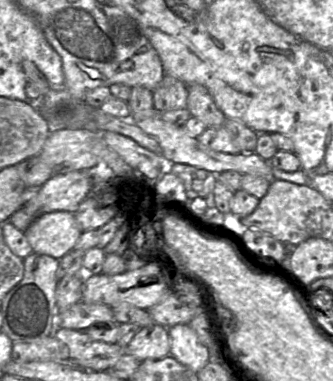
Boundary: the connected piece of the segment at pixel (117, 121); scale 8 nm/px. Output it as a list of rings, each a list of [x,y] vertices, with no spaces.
[[[64,87],[51,88],[47,93],[36,98],[37,112],[47,121],[51,129],[88,129],[91,131],[111,131],[128,137],[138,143],[140,146],[154,152],[160,153],[158,142],[145,133],[135,124],[132,117],[117,118],[113,115],[103,112],[100,108],[88,105],[84,100],[73,97]]]

